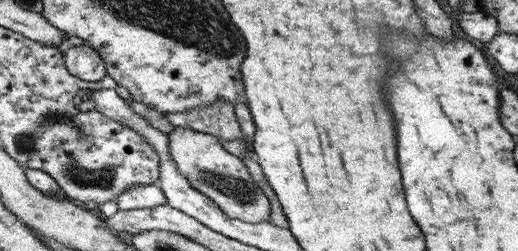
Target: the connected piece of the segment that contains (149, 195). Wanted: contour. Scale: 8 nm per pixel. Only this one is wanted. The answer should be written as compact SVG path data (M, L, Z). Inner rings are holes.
M141 184L128 188L116 198L119 211L147 209L166 204L164 192L156 184Z

